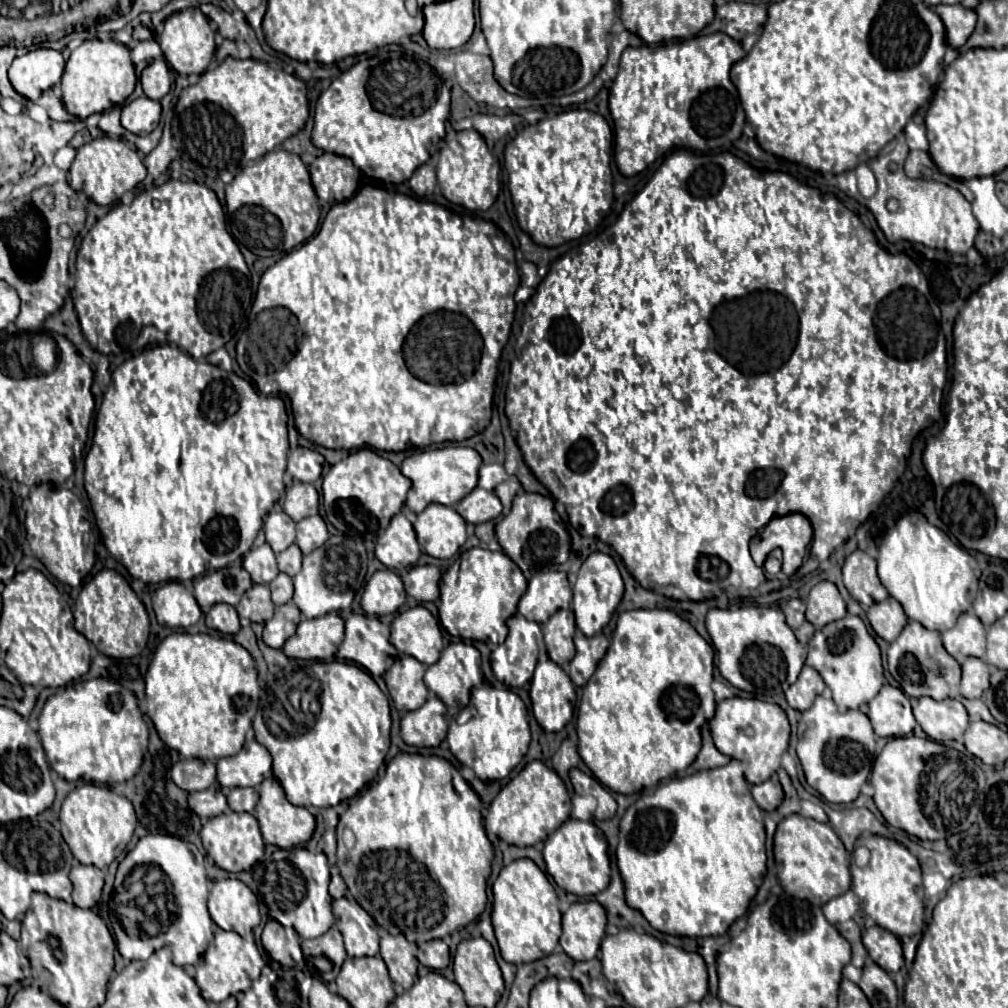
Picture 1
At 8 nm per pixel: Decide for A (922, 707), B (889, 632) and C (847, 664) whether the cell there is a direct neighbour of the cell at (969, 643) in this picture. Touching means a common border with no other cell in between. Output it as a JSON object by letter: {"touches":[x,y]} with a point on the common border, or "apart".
{"A":"apart","B":"apart","C":"apart"}

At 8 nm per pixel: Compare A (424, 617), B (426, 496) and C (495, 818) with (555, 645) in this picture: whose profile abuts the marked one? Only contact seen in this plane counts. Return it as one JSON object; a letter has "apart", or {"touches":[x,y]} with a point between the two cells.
{"A":"apart","B":"apart","C":"apart"}

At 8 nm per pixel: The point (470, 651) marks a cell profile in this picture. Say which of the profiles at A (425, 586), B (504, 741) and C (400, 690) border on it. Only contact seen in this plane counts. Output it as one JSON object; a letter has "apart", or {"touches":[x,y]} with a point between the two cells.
{"A":"apart","B":{"touches":[470,696]},"C":{"touches":[425,682]}}

